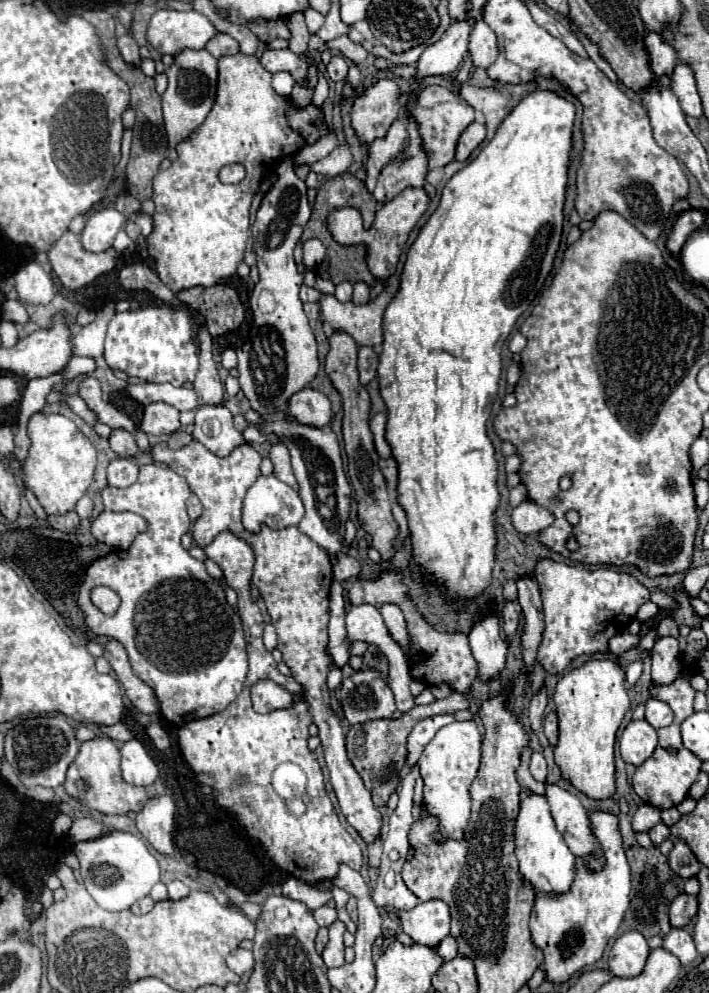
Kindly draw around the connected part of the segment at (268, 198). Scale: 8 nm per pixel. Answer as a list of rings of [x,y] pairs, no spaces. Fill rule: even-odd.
[[[295,155],[281,157],[279,161],[281,163],[275,167],[277,181],[271,191],[265,193],[257,211],[257,219],[251,227],[253,251],[257,255],[261,281],[255,285],[255,291],[249,301],[253,309],[253,327],[249,343],[237,349],[239,383],[251,407],[263,415],[263,433],[277,435],[291,451],[291,463],[299,483],[299,497],[305,505],[305,517],[301,519],[299,529],[319,547],[323,547],[329,555],[337,555],[341,551],[347,551],[347,547],[343,547],[339,539],[345,533],[345,521],[349,519],[351,507],[351,485],[343,471],[337,437],[331,429],[307,427],[285,415],[287,399],[315,377],[319,369],[319,359],[315,335],[307,323],[307,315],[299,299],[303,275],[299,275],[293,261],[293,249],[303,233],[303,225],[311,217],[307,185],[295,175]],[[261,291],[269,291],[275,297],[277,305],[273,313],[261,313],[257,305]]]

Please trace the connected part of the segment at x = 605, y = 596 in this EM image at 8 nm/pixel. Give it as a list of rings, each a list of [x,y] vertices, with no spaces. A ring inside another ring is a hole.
[[[545,559],[537,563],[535,577],[545,617],[537,659],[549,673],[561,673],[575,659],[575,655],[609,651],[607,641],[625,627],[621,617],[635,617],[637,609],[649,601],[647,587],[643,587],[635,577],[619,573],[611,567],[585,569],[581,565],[565,565]]]

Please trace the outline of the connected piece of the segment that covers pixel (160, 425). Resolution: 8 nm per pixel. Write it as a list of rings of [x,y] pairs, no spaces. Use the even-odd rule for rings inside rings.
[[[151,403],[145,407],[141,431],[147,435],[171,435],[181,427],[179,411],[167,403]]]

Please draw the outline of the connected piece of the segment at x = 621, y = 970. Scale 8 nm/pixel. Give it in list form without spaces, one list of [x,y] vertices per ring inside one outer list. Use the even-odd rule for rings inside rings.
[[[627,931],[609,951],[609,971],[617,977],[637,977],[643,971],[649,953],[647,939],[639,931]]]

